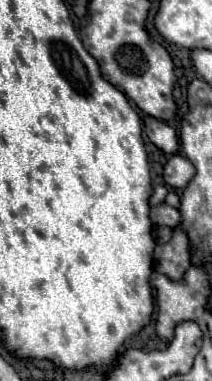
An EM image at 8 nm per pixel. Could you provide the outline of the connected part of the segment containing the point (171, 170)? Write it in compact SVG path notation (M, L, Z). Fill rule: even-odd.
M171 156L169 162L165 164L165 170L163 170L163 180L165 184L169 184L171 188L185 188L187 182L191 180L193 176L193 168L191 168L191 162L185 158L185 156Z

